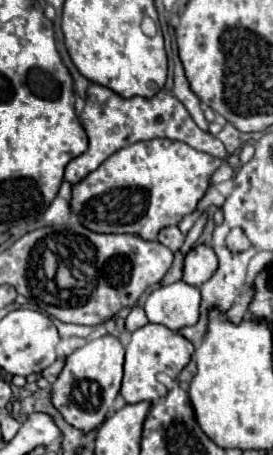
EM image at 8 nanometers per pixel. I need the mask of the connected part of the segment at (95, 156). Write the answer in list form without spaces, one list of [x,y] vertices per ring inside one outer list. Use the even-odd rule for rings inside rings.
[[[90,84],[88,88],[88,98],[86,98],[86,106],[84,112],[80,114],[80,124],[84,126],[86,134],[88,134],[88,150],[80,156],[76,156],[68,166],[66,166],[66,174],[64,178],[70,184],[80,182],[84,176],[88,176],[92,170],[96,170],[110,154],[114,154],[116,150],[130,146],[134,142],[140,140],[152,140],[152,138],[170,138],[170,140],[178,140],[184,142],[200,152],[208,152],[216,158],[226,158],[226,148],[224,144],[212,136],[210,132],[202,132],[194,120],[190,118],[188,110],[182,106],[182,102],[178,98],[174,98],[172,94],[168,94],[166,90],[160,90],[154,98],[120,98],[118,94],[114,94],[112,90],[100,86],[100,84]]]

